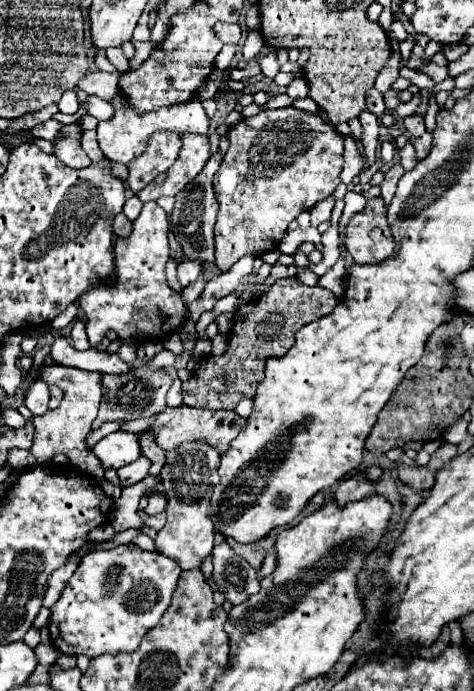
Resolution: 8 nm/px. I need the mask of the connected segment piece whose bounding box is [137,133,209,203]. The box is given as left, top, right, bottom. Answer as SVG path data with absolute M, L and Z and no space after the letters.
M183 135L183 147L181 155L175 161L171 169L155 177L145 189L137 193L137 197L147 203L147 201L157 201L163 195L175 197L193 177L205 167L205 161L209 159L209 139L205 135Z

